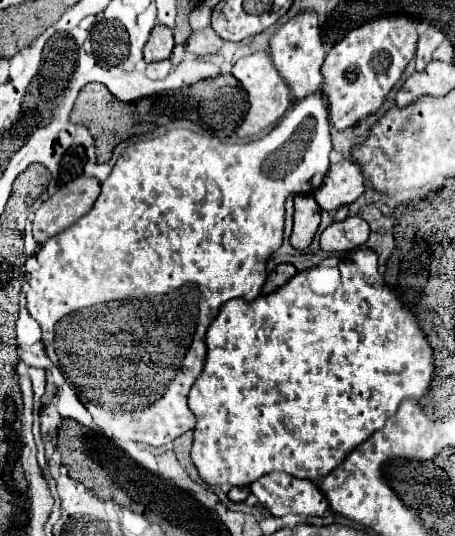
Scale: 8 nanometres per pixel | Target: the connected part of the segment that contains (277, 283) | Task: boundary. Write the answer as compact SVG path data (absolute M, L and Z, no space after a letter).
M289 263L279 265L277 269L273 269L273 271L269 273L269 277L267 277L265 285L263 285L263 293L267 295L267 293L273 293L275 289L283 287L283 285L285 285L285 283L295 275L295 273L297 273L297 271L295 271L293 265L289 265Z

